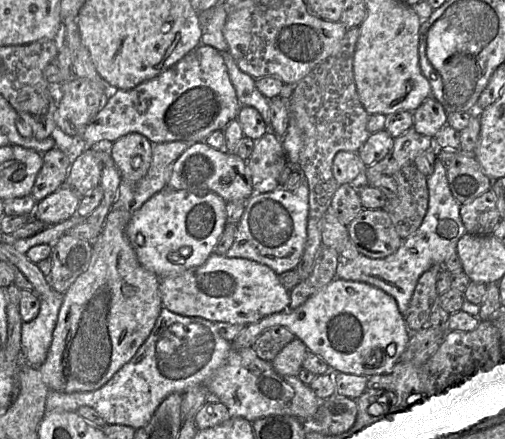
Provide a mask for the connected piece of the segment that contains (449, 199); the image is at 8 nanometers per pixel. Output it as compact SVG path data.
M436 158L434 171L427 177L429 192L427 213L419 229L403 240L399 249L383 259L371 259L363 255L342 262L337 268L336 278L363 282L377 287L391 295L397 302L401 315L405 316L409 308L415 288L425 272L429 269L442 269L456 253L459 241L464 237L464 227L460 218L460 205L452 196L448 185L447 171L441 161Z

